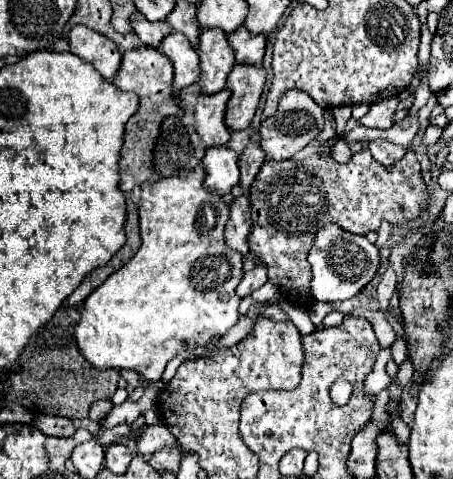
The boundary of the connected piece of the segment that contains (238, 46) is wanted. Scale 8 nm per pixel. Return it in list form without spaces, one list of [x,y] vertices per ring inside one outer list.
[[[243,26],[227,36],[229,46],[235,52],[237,64],[253,64],[259,66],[265,54],[265,36],[253,36]]]

